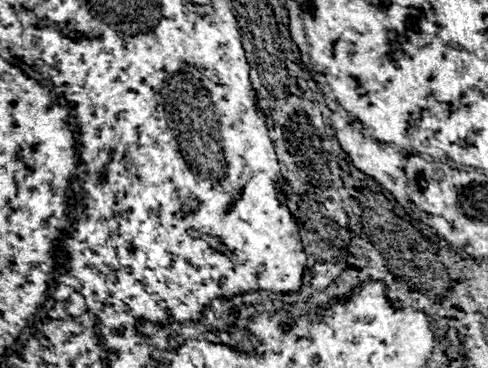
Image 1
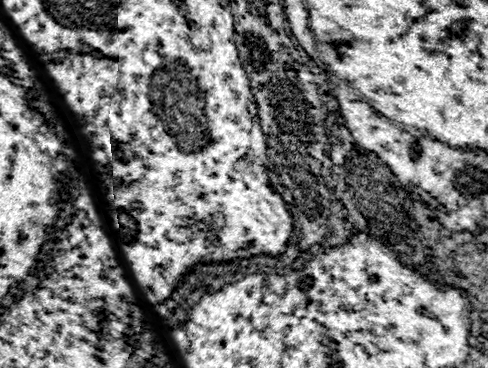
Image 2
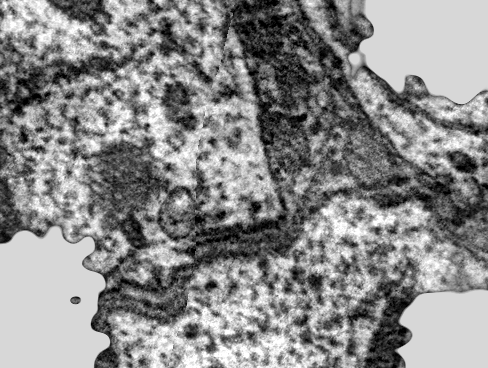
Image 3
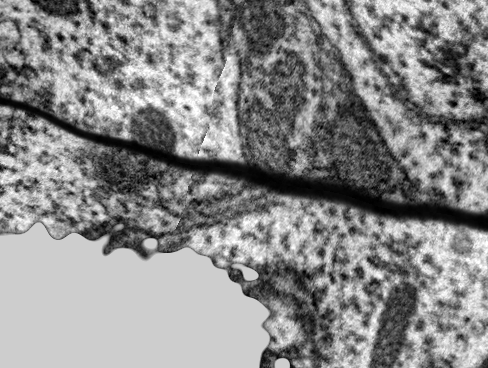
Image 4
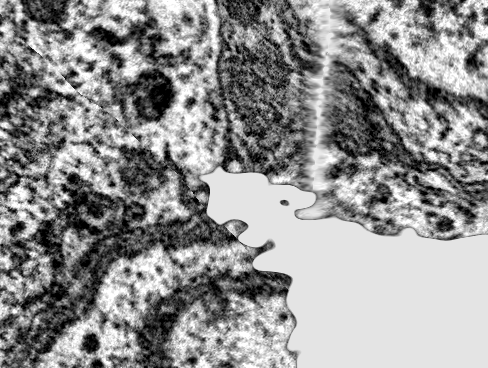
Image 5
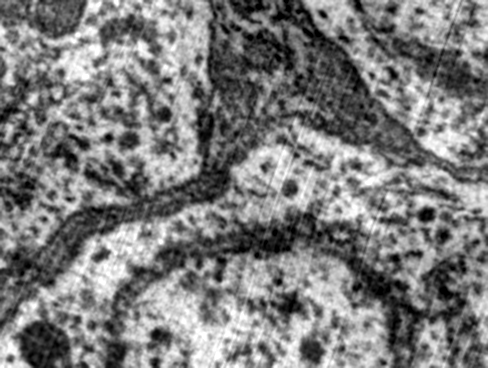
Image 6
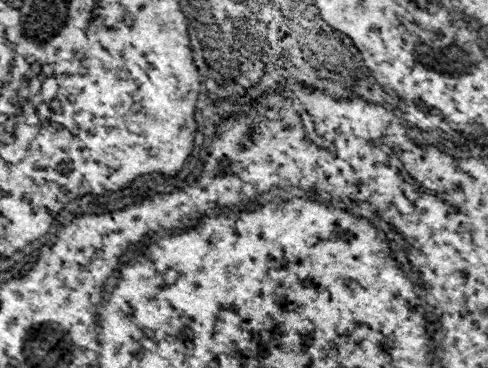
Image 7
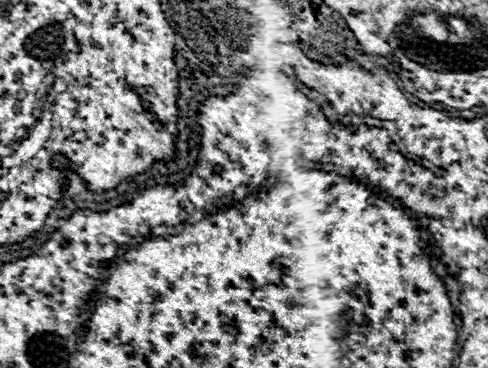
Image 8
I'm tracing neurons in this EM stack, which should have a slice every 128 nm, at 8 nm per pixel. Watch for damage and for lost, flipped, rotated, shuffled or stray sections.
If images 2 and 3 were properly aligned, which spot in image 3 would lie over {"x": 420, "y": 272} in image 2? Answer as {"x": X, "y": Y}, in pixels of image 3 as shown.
{"x": 426, "y": 261}

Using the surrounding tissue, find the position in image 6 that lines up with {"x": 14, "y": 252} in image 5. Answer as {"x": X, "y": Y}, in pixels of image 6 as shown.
{"x": 0, "y": 240}

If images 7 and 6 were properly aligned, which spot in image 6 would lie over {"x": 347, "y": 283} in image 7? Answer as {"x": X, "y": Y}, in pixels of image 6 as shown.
{"x": 347, "y": 284}

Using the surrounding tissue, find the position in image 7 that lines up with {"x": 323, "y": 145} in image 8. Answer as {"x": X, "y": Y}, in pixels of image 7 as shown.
{"x": 318, "y": 152}

